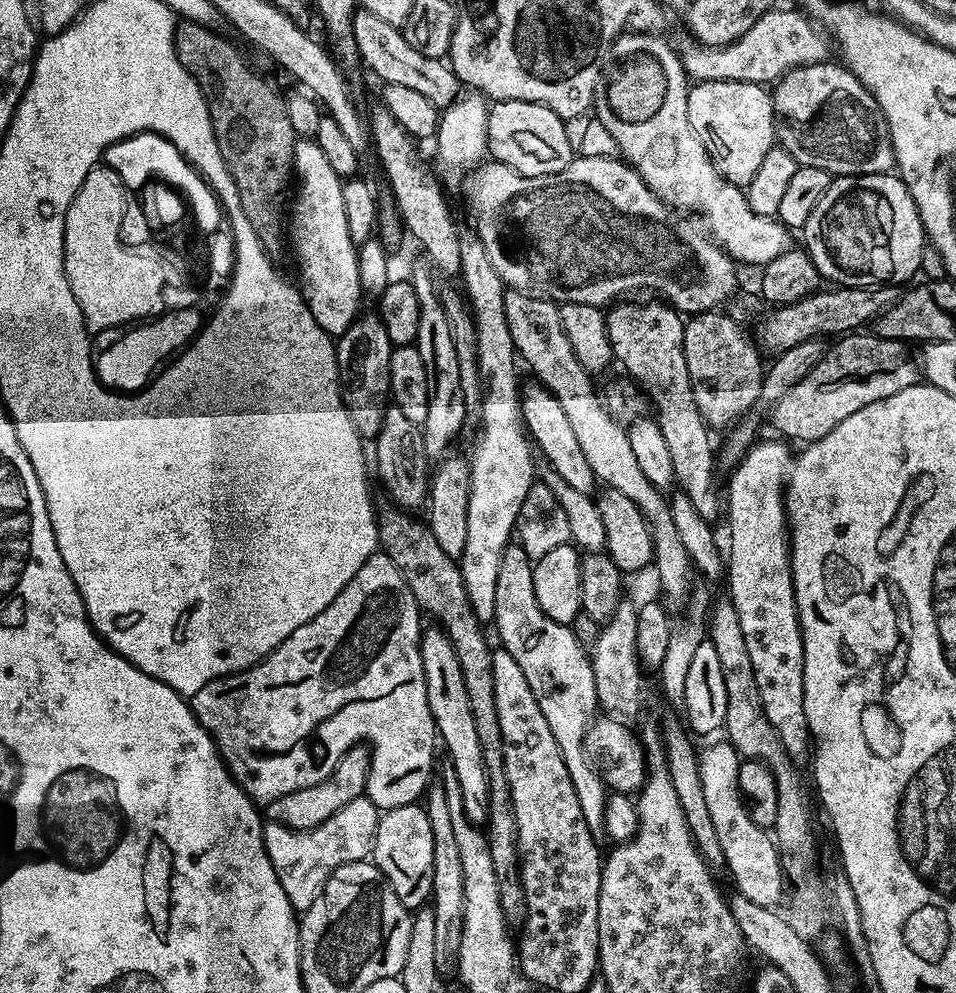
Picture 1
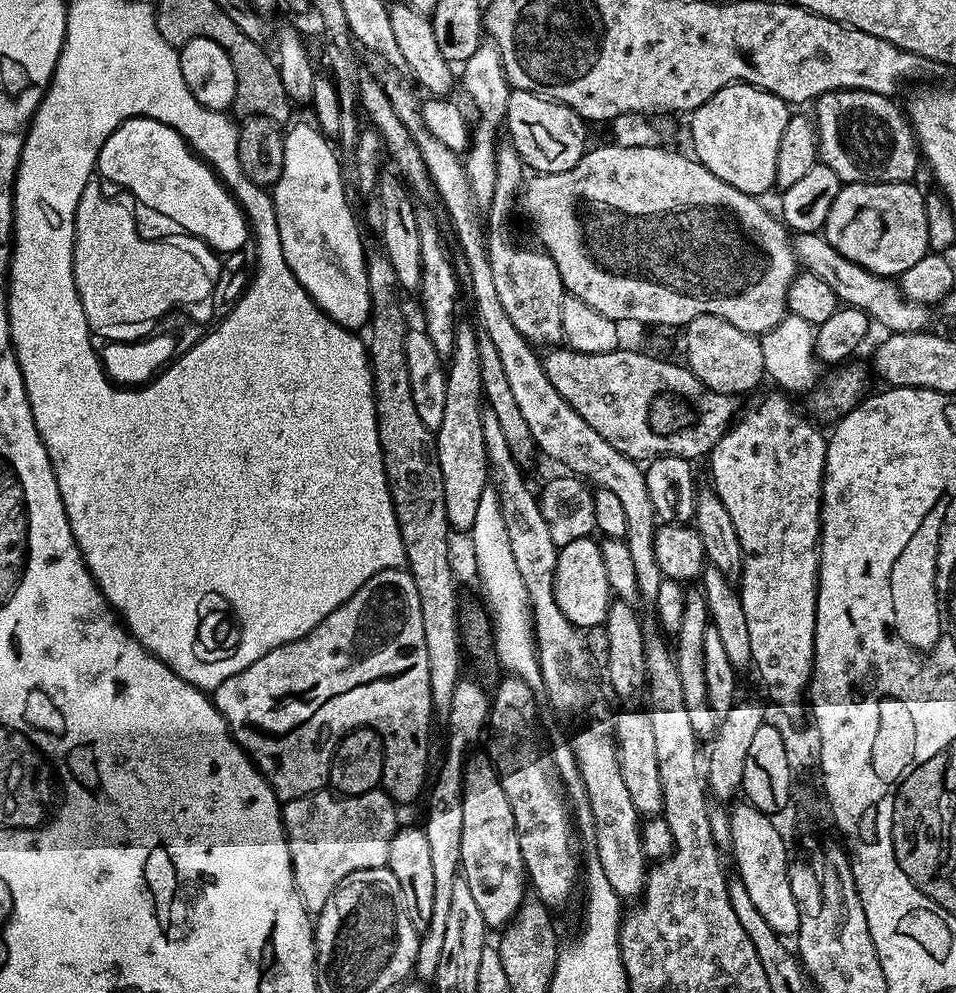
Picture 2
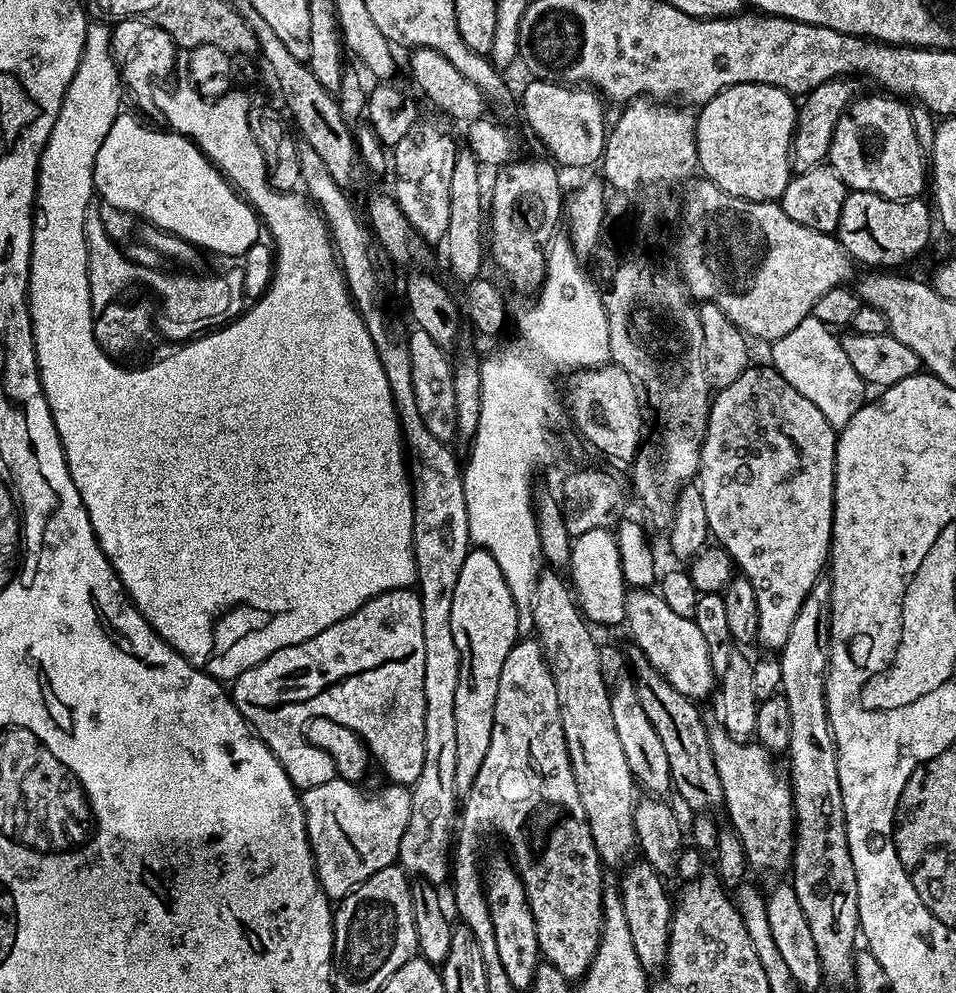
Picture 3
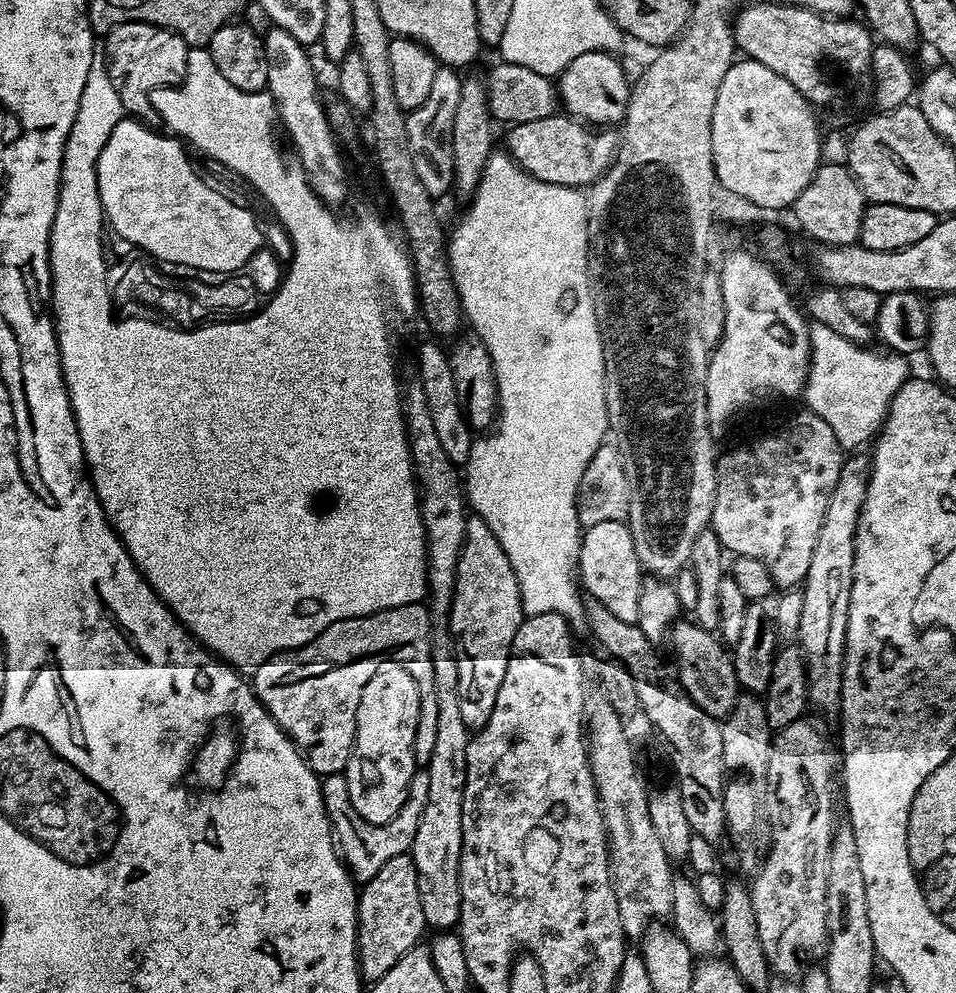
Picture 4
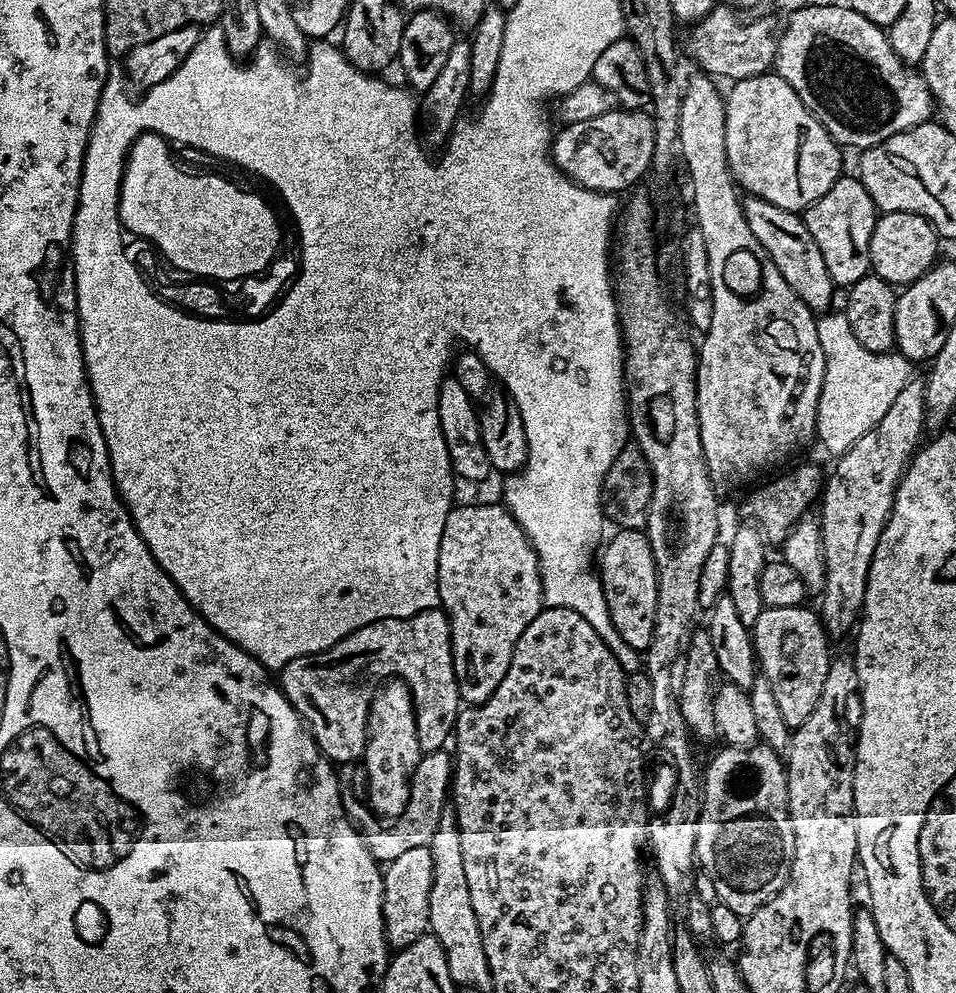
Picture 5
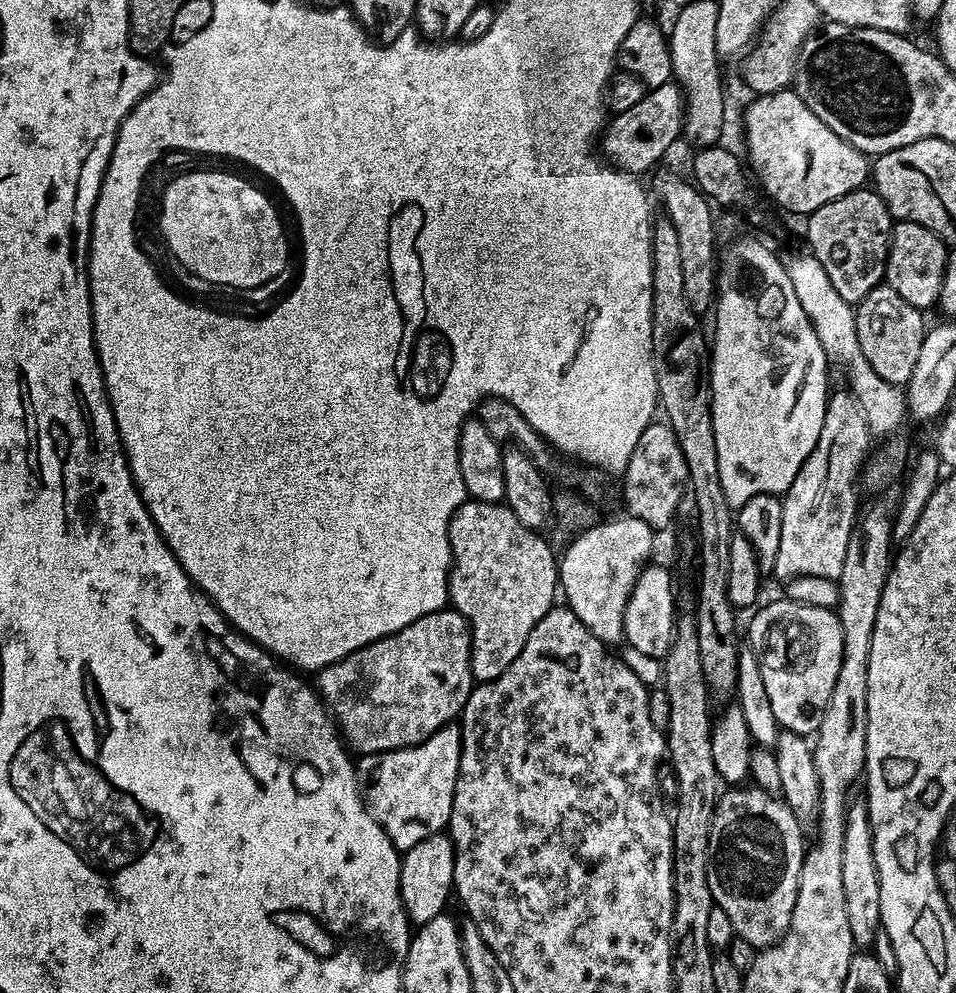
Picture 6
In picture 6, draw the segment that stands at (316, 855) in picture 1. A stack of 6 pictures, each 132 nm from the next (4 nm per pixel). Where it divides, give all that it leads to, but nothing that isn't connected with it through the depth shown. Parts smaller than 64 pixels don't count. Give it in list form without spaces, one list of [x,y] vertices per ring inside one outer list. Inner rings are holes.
[[[453,722],[439,728],[421,744],[411,744],[408,748],[395,748],[392,752],[375,752],[372,756],[360,756],[355,761],[356,780],[360,784],[364,805],[368,807],[368,813],[380,823],[382,830],[386,830],[397,852],[406,853],[414,846],[418,846],[422,838],[430,838],[447,829],[448,819],[454,806],[454,786],[458,782],[461,754],[460,726],[459,723]]]

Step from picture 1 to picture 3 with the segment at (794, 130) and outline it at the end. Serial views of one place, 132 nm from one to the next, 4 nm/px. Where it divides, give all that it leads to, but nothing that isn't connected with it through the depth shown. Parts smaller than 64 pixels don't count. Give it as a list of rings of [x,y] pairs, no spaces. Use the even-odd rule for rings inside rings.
[[[879,95],[853,99],[838,118],[827,163],[851,191],[878,194],[887,200],[917,199],[926,188],[926,154],[914,134],[909,105]]]

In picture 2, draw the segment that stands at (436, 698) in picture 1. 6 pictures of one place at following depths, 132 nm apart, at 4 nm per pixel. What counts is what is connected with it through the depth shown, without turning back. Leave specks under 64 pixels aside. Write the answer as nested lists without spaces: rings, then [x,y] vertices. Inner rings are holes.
[[[473,755],[464,765],[462,786],[462,854],[460,871],[489,929],[505,929],[526,900],[524,849],[514,822],[514,810],[487,755]]]

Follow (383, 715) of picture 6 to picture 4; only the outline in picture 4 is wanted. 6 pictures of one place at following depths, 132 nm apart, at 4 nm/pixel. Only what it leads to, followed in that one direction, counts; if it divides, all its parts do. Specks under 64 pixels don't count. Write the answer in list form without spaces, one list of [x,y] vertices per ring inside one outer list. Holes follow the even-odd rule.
[[[399,603],[390,610],[372,612],[369,616],[346,618],[342,622],[334,622],[330,626],[326,626],[326,630],[322,630],[322,634],[318,634],[310,643],[304,644],[300,648],[291,648],[288,652],[281,652],[279,656],[270,657],[260,668],[255,669],[253,676],[256,677],[251,677],[250,683],[256,693],[256,697],[262,702],[264,709],[274,718],[274,722],[278,722],[278,726],[292,739],[293,744],[299,748],[301,756],[303,756],[304,761],[312,767],[312,771],[321,778],[326,776],[339,776],[347,766],[347,760],[350,758],[352,747],[355,745],[355,711],[358,710],[358,702],[362,695],[363,687],[366,686],[366,682],[368,682],[370,678],[374,677],[376,669],[387,663],[405,665],[410,674],[413,675],[414,681],[418,684],[418,691],[421,694],[421,716],[416,734],[416,763],[420,766],[426,766],[430,762],[430,754],[434,754],[434,737],[436,727],[438,726],[438,698],[434,694],[434,674],[432,673],[432,618],[429,616],[428,609],[423,603]]]

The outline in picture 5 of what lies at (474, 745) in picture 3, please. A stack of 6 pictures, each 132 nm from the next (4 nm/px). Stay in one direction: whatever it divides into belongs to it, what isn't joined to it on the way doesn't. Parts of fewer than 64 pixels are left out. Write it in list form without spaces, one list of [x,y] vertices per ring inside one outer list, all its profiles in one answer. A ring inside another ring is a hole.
[[[503,503],[460,504],[457,508],[456,505],[449,507],[438,546],[438,594],[440,595],[440,608],[448,615],[448,625],[452,631],[452,661],[460,699],[468,706],[486,702],[490,698],[490,694],[494,694],[494,690],[498,690],[498,682],[502,682],[502,678],[506,678],[506,670],[510,666],[510,658],[514,654],[514,646],[518,642],[518,638],[524,633],[526,626],[530,626],[530,622],[534,622],[534,618],[540,613],[544,604],[544,591],[540,586],[540,559],[536,556],[536,551],[532,549],[532,543],[526,538],[524,528],[513,519]]]

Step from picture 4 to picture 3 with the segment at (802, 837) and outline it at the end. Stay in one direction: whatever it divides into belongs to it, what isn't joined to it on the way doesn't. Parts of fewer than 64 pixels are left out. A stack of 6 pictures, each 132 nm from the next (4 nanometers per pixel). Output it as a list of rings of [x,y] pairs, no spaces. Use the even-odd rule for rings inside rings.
[[[719,722],[708,724],[710,738],[710,754],[714,754],[714,770],[718,770],[718,782],[722,782],[724,795],[723,811],[728,811],[731,831],[742,842],[744,857],[748,860],[749,869],[756,872],[789,871],[792,863],[794,847],[794,829],[796,826],[796,811],[792,805],[792,785],[789,777],[776,769],[773,753],[755,742],[735,740]]]

